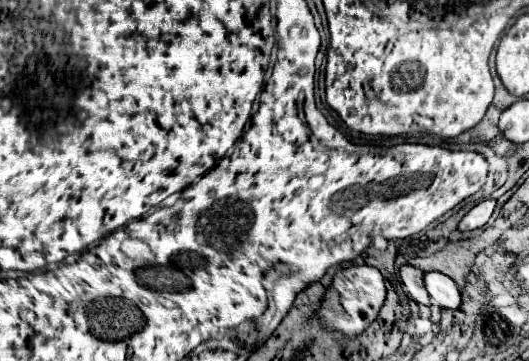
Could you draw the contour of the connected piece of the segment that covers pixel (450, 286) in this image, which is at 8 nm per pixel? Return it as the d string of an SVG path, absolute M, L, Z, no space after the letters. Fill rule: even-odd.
M438 271L424 273L424 287L426 287L430 299L434 301L434 305L438 305L442 309L458 309L460 307L460 301L462 301L460 289L444 273L438 273Z

